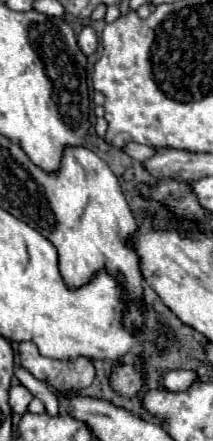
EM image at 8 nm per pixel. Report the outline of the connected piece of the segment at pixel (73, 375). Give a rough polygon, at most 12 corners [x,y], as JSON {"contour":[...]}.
{"contour":[[20,342],[20,364],[60,392],[84,390],[96,374],[90,358],[46,358]]}

